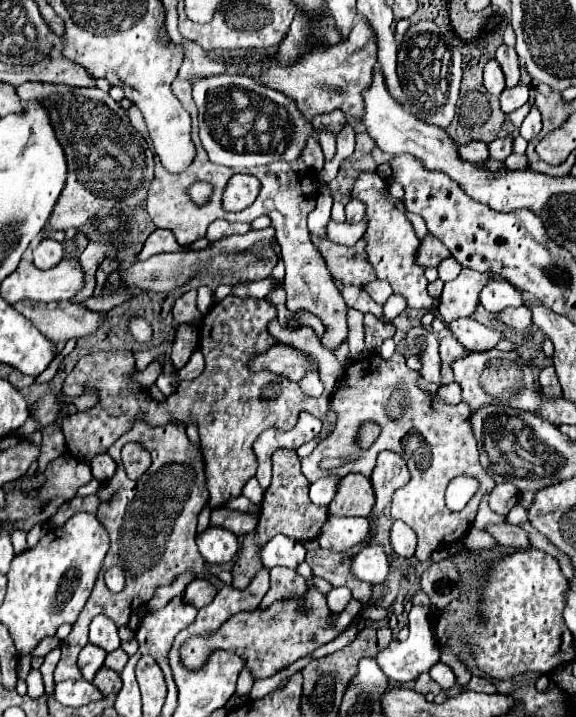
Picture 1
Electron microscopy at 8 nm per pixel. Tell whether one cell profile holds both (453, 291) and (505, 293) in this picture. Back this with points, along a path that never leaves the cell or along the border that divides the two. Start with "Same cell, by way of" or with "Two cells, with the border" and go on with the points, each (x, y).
Two cells, with the border (480, 304), (480, 294), (483, 290), (483, 287), (487, 285), (489, 281), (503, 279)

